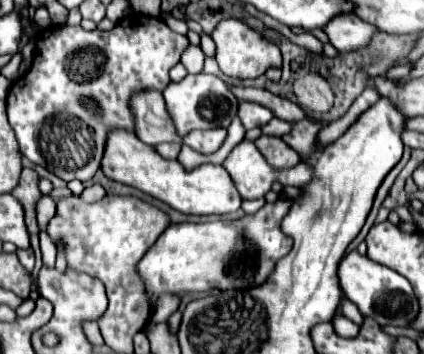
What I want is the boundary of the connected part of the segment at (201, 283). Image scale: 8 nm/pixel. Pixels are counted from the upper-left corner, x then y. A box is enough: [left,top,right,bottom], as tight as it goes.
[138,195,292,293]

